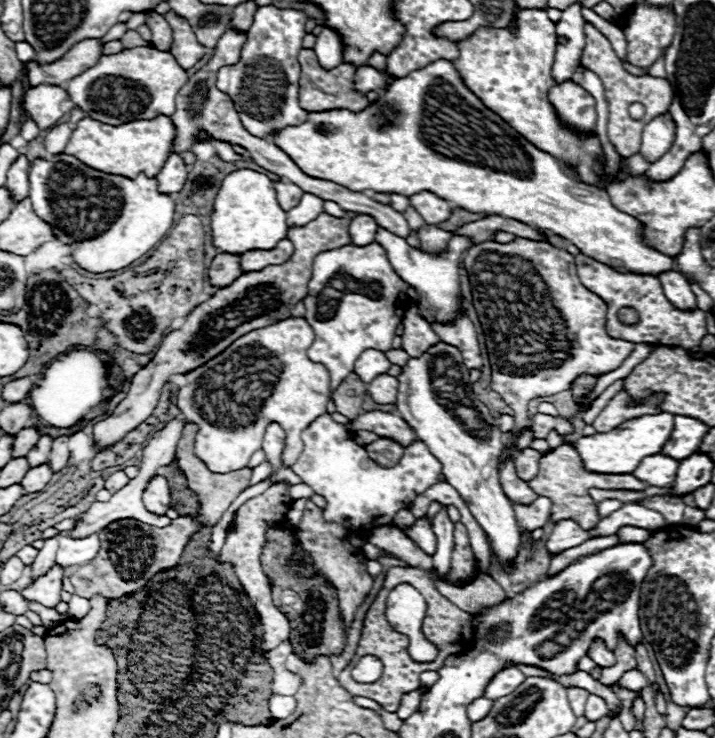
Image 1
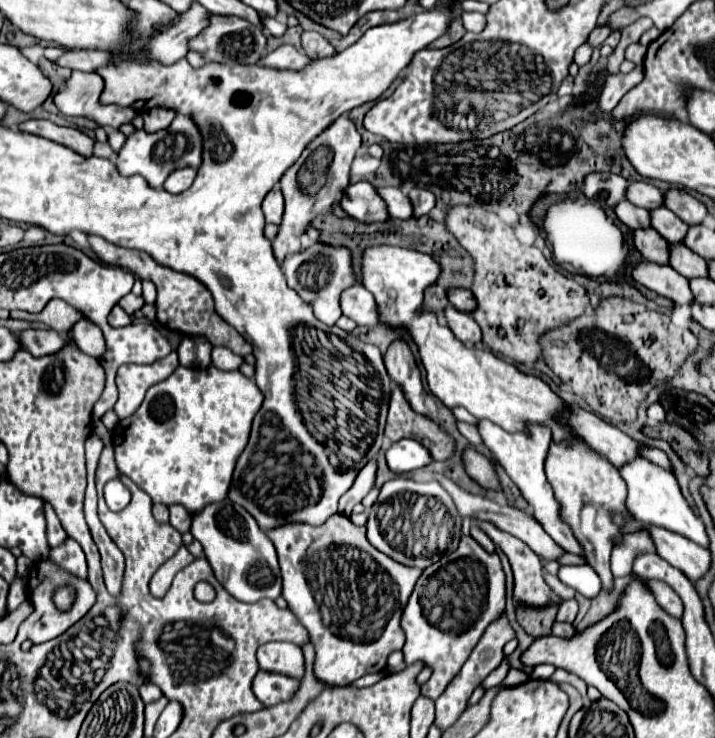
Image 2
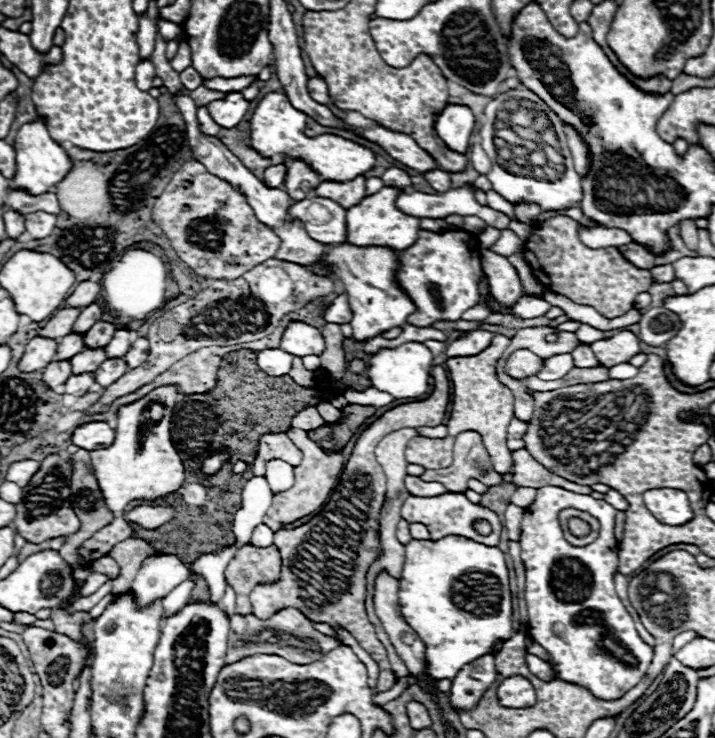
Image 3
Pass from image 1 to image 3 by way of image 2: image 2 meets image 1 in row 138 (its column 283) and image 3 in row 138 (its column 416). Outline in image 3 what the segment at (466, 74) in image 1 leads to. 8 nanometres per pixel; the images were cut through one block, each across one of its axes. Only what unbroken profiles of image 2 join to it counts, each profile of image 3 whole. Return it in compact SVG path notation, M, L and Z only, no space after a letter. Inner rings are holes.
M566 124L566 136L568 136L568 148L570 148L574 164L576 164L576 172L580 172L580 176L582 176L588 170L588 150L586 150L586 144L580 140L576 130L570 128L568 124Z

